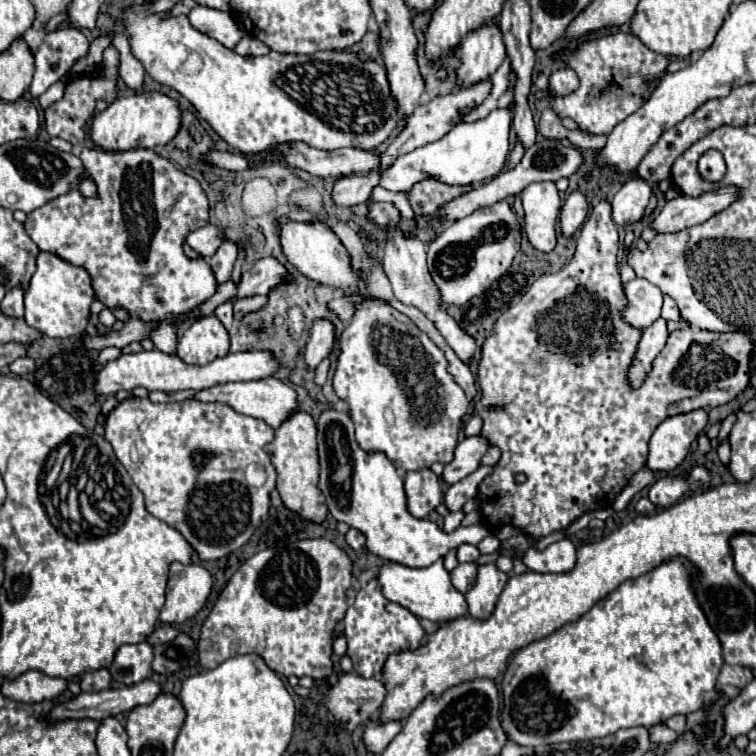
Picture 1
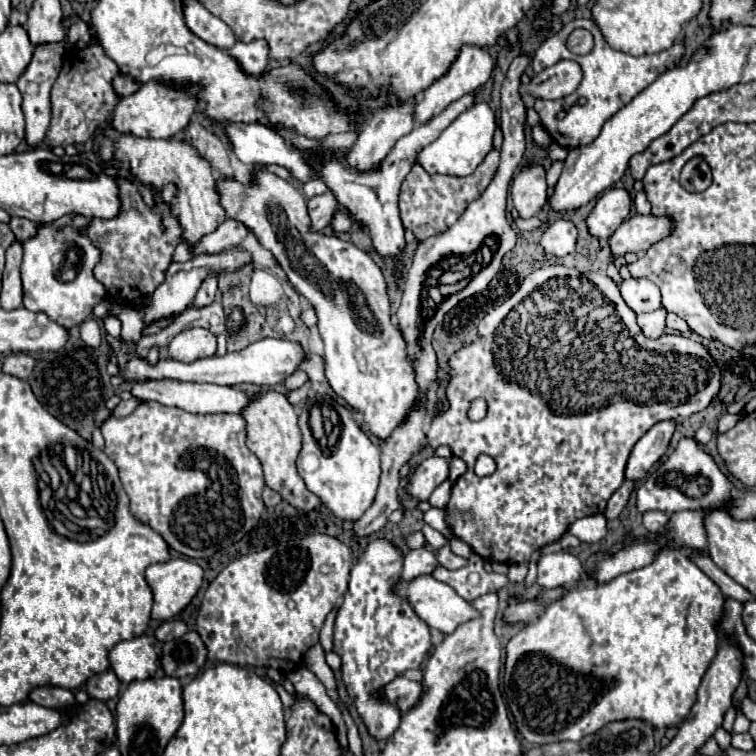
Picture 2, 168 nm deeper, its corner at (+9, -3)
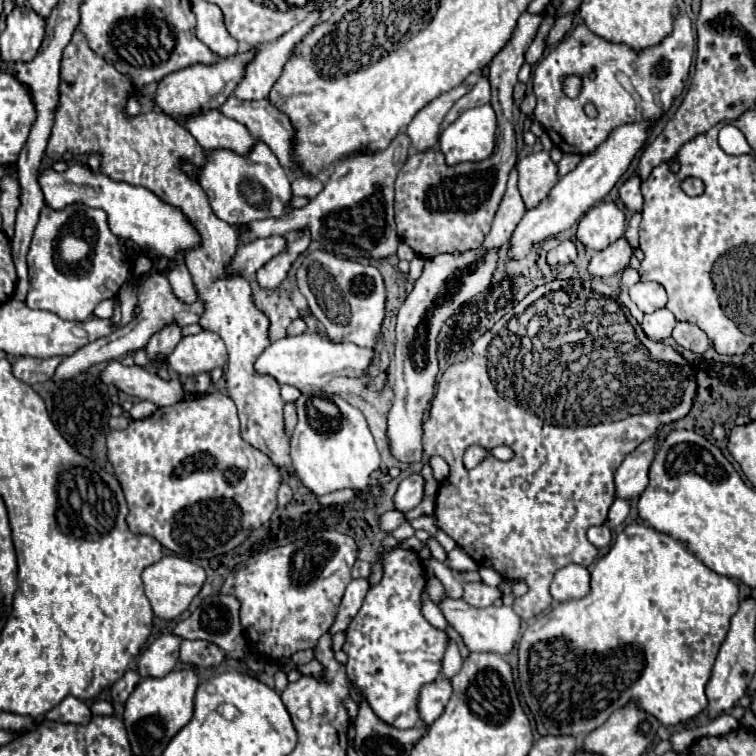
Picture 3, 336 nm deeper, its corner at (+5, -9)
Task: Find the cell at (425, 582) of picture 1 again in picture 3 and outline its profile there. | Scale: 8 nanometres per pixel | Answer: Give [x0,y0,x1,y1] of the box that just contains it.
[438,597,520,653]

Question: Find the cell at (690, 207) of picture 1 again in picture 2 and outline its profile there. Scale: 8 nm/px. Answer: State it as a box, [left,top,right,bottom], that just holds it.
[608,215,672,259]

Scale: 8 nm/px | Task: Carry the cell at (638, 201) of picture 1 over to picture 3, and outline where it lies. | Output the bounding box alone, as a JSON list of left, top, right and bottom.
[578,201,626,249]

